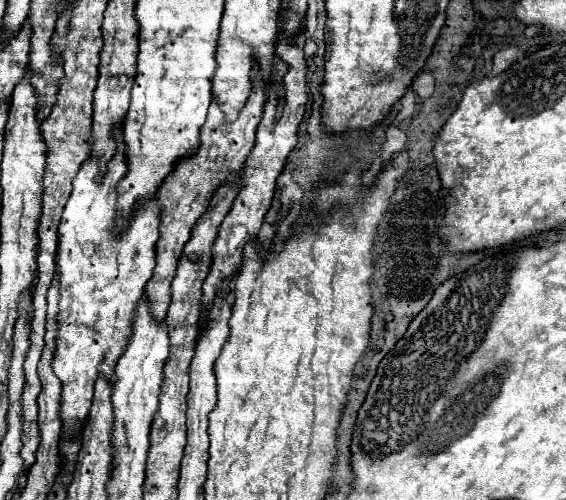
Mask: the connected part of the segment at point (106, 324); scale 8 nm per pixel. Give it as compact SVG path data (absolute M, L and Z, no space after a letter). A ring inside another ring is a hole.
M122 128L116 132L118 154L108 162L108 170L102 182L96 182L100 164L96 158L88 158L76 174L72 196L64 208L58 226L58 330L52 370L62 382L60 394L60 420L62 438L74 438L82 430L94 394L98 376L114 382L116 358L128 346L128 334L132 334L132 314L136 314L136 302L144 296L144 286L154 270L154 250L158 240L160 208L156 198L148 200L134 212L134 220L128 230L114 238L112 224L116 214L116 184L126 174Z

